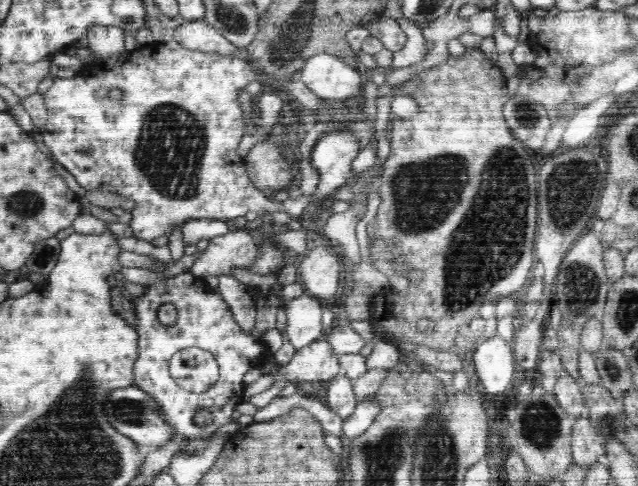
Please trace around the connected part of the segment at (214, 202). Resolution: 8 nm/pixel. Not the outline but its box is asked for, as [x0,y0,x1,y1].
[41,40,314,242]

